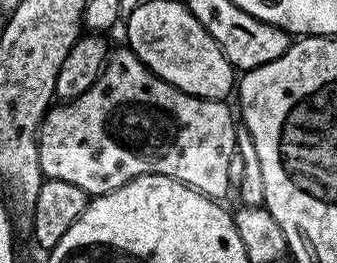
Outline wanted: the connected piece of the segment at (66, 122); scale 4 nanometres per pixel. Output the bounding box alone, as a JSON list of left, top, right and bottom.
[38,49,238,200]

